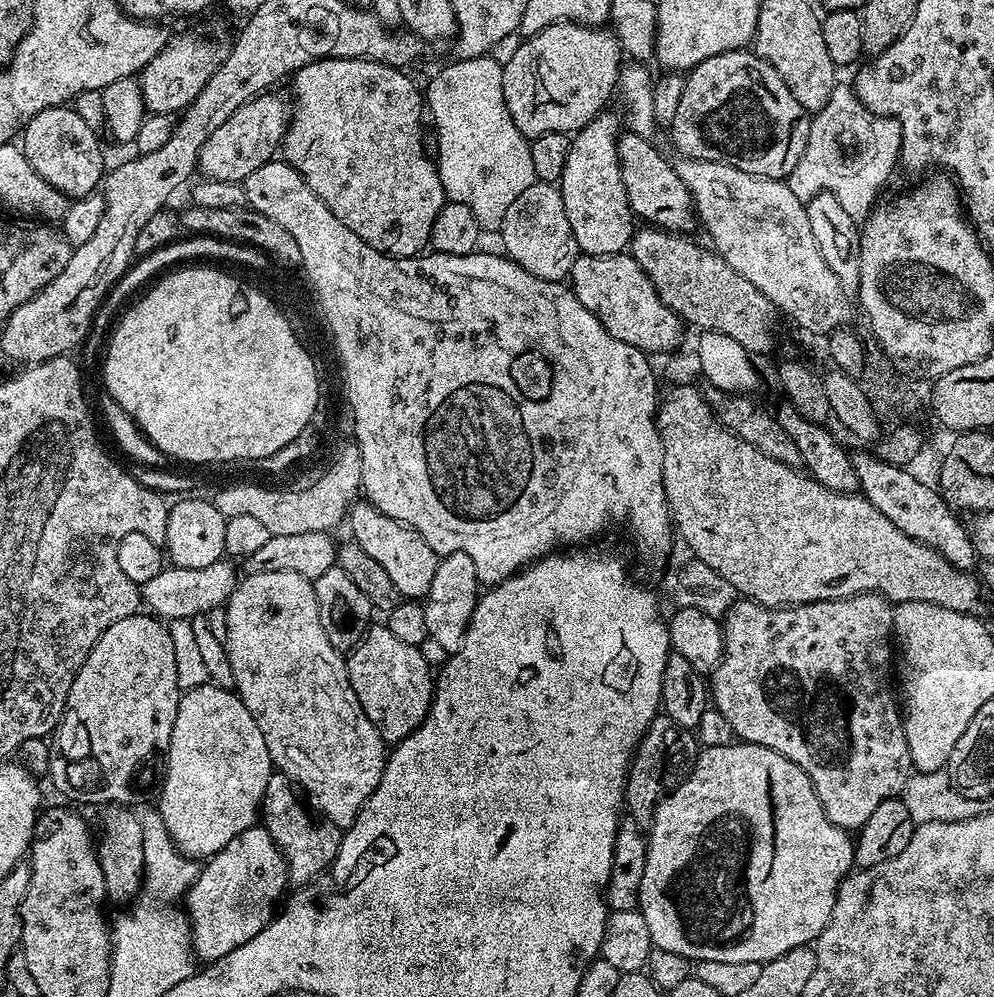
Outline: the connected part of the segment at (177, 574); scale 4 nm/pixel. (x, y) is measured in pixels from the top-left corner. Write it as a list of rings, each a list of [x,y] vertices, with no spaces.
[[[222,558],[218,562],[210,562],[210,566],[201,568],[178,568],[165,566],[158,575],[150,578],[150,582],[139,585],[138,592],[144,599],[144,604],[151,615],[161,621],[185,620],[191,621],[201,614],[207,614],[215,608],[224,608],[232,591],[238,583],[237,565],[231,559]]]

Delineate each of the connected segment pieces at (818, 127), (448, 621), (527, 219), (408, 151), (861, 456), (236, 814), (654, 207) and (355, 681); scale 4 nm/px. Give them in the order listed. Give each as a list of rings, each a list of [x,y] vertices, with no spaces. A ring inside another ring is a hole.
[[[838,82],[826,106],[812,116],[806,150],[792,175],[797,196],[807,202],[818,192],[834,193],[845,207],[846,214],[850,214],[857,224],[867,220],[876,202],[868,200],[868,196],[856,188],[856,184],[860,184],[856,172],[868,168],[868,156],[856,152],[860,144],[901,144],[901,124],[892,117],[876,116],[861,103],[849,83]],[[852,188],[856,188],[856,192],[852,192]]]
[[[455,552],[441,556],[438,570],[434,570],[434,582],[430,582],[430,590],[423,601],[428,638],[437,641],[449,654],[457,652],[462,646],[468,623],[474,614],[474,606],[481,595],[482,585],[470,554]]]
[[[552,182],[531,184],[527,190],[522,190],[522,194],[518,194],[518,198],[514,198],[510,210],[506,210],[498,239],[504,243],[503,251],[508,259],[543,280],[563,281],[571,273],[577,256],[581,255],[578,242],[574,238],[574,230],[570,230],[570,218],[566,218],[566,206],[562,206],[562,194],[559,187]]]
[[[358,58],[315,60],[296,69],[290,80],[293,96],[291,99],[294,103],[290,108],[288,129],[282,145],[284,163],[294,166],[294,170],[298,170],[298,174],[302,174],[306,186],[310,186],[310,190],[314,190],[314,194],[318,194],[318,198],[322,198],[322,202],[326,202],[326,206],[330,206],[334,218],[338,218],[338,222],[342,222],[342,226],[350,226],[350,230],[354,230],[354,234],[358,234],[358,238],[362,238],[362,242],[374,246],[374,250],[385,252],[388,256],[414,256],[423,253],[429,247],[431,226],[435,223],[438,212],[446,203],[437,161],[433,157],[431,160],[427,150],[424,149],[424,128],[420,125],[420,115],[425,115],[426,104],[422,99],[421,89],[420,92],[416,89],[415,82],[407,76],[408,74],[407,71],[391,68],[389,64],[383,64],[377,60],[359,60]]]
[[[872,450],[853,451],[850,456],[854,474],[860,483],[859,491],[878,510],[878,514],[890,518],[902,534],[933,548],[946,562],[958,570],[971,573],[977,567],[978,555],[972,544],[969,529],[956,518],[957,513],[945,503],[943,495],[924,480],[919,480],[907,467],[880,461]]]
[[[211,682],[187,689],[178,702],[167,756],[168,769],[164,772],[164,785],[160,788],[158,811],[170,838],[183,856],[203,862],[218,854],[226,842],[238,838],[242,830],[257,823],[260,804],[266,794],[266,782],[270,782],[274,765],[270,750],[266,750],[266,738],[262,738],[262,730],[258,730],[258,722],[254,722],[254,714],[246,710],[235,691]]]
[[[625,131],[619,141],[618,162],[622,170],[622,186],[626,186],[626,198],[630,202],[633,213],[640,216],[649,225],[663,228],[665,232],[679,232],[681,234],[691,233],[692,222],[694,224],[694,205],[688,188],[683,184],[681,178],[675,173],[673,161],[663,156],[655,148],[653,141],[646,137],[640,137],[636,133]]]
[[[379,622],[373,623],[367,634],[347,653],[346,663],[350,686],[362,702],[362,710],[378,730],[385,745],[402,742],[426,718],[432,706],[434,668],[426,662],[417,645],[401,642]]]

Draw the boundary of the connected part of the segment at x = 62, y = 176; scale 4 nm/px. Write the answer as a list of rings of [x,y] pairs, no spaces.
[[[60,105],[35,115],[20,138],[20,147],[36,173],[71,199],[80,199],[101,185],[104,160],[99,135],[90,130],[74,108]]]

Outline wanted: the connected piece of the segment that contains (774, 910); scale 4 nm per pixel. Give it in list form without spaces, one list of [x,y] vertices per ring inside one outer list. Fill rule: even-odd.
[[[743,742],[704,748],[697,755],[692,771],[685,776],[684,781],[658,802],[652,827],[646,832],[646,839],[646,870],[642,870],[639,912],[646,920],[655,947],[668,950],[671,954],[685,956],[691,962],[758,962],[763,966],[769,960],[778,958],[790,950],[811,945],[822,934],[826,922],[830,922],[836,891],[839,890],[845,876],[854,868],[853,837],[826,818],[822,802],[818,802],[818,794],[808,775],[798,766],[794,766],[794,762],[782,758],[782,754],[766,746]]]

